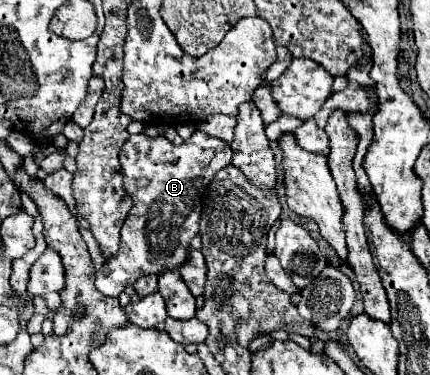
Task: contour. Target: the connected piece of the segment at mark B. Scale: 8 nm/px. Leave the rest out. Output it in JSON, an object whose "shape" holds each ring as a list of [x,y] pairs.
{"shape":[[[195,131],[187,141],[179,147],[169,143],[163,135],[147,137],[147,135],[131,135],[119,153],[121,159],[121,175],[125,183],[125,191],[133,197],[133,207],[123,221],[121,227],[121,243],[115,257],[105,261],[95,277],[95,287],[109,297],[119,297],[119,293],[135,283],[143,275],[161,275],[165,271],[179,269],[189,257],[189,243],[199,233],[199,217],[201,217],[201,199],[209,181],[231,163],[231,147],[229,143],[215,139],[203,131]]]}

